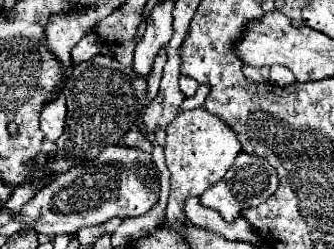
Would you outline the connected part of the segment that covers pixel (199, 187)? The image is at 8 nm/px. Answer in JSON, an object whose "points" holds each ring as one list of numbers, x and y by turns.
{"points":[[205,106,181,112,171,122,165,144,165,160,171,172,171,196,167,204,167,220,181,222,181,218,185,218,183,212,185,198,201,196,211,184,219,182,239,152,241,146,237,142,237,134,233,134,231,126,225,120,217,118,215,114,209,114]]}

